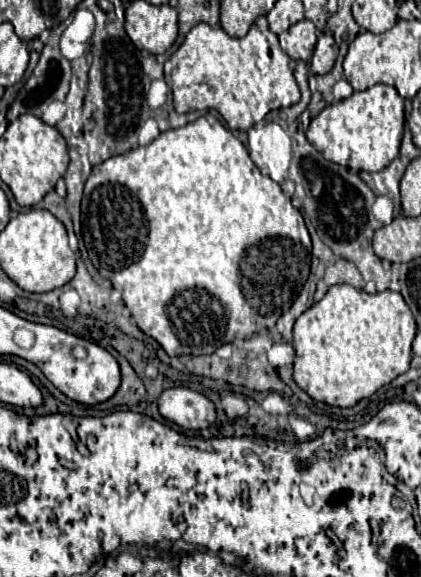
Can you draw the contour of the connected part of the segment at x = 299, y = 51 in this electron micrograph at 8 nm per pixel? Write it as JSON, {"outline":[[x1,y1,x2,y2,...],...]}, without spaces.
{"outline":[[307,19,291,25,291,29,283,31,279,35,281,41,281,49,295,61,309,61,317,43,317,35,315,35,315,25]]}

